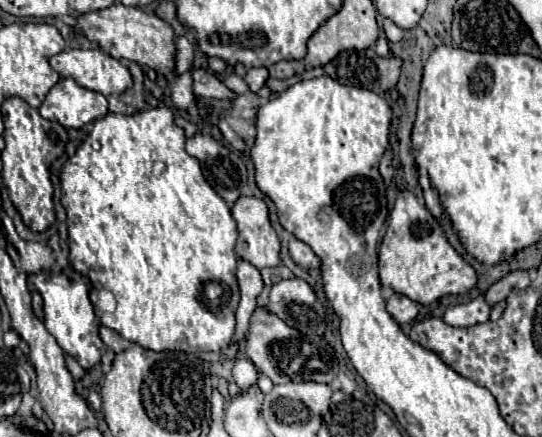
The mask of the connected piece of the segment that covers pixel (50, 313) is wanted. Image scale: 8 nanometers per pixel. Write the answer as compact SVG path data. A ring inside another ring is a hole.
M41 271L41 273L29 275L27 284L31 291L41 293L45 303L45 327L57 339L59 347L67 355L71 355L83 369L91 369L95 363L99 363L101 353L105 351L105 345L97 333L99 321L89 301L89 281L77 273L51 275L47 271Z

